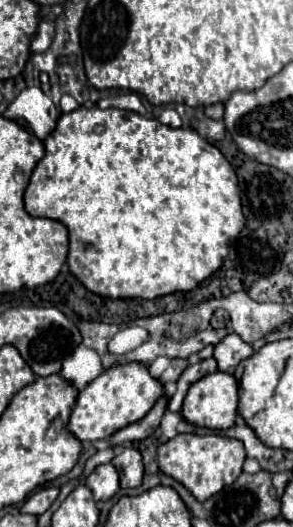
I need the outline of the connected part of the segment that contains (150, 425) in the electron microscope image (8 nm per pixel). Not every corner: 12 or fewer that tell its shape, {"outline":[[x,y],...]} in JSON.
{"outline":[[167,400],[157,404],[141,420],[117,430],[111,446],[137,442],[159,428]]}

